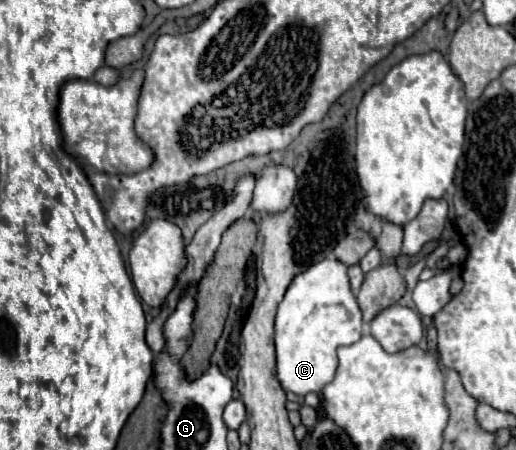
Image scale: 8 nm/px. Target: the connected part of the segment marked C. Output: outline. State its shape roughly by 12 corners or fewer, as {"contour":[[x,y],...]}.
{"contour":[[337,259],[309,265],[275,319],[277,379],[319,393],[363,315]]}

